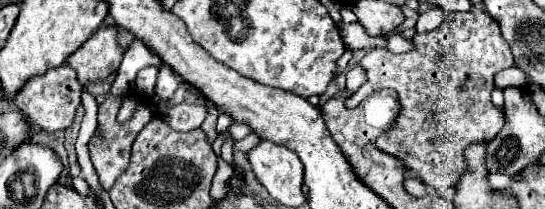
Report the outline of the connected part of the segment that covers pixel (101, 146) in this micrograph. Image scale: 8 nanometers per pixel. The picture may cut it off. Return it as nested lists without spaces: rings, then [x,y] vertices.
[[[105,95],[105,101],[99,105],[99,123],[97,123],[97,133],[91,137],[89,141],[89,155],[91,155],[91,161],[93,161],[93,167],[99,175],[99,181],[101,185],[109,191],[109,187],[113,187],[115,179],[127,169],[129,165],[129,155],[131,155],[131,145],[135,141],[135,135],[145,127],[145,123],[149,123],[155,113],[151,111],[149,105],[145,103],[139,103],[137,105],[137,111],[133,113],[133,119],[129,119],[129,123],[119,123],[117,121],[117,113],[121,109],[121,103],[123,103],[123,97],[113,97],[113,95]]]

